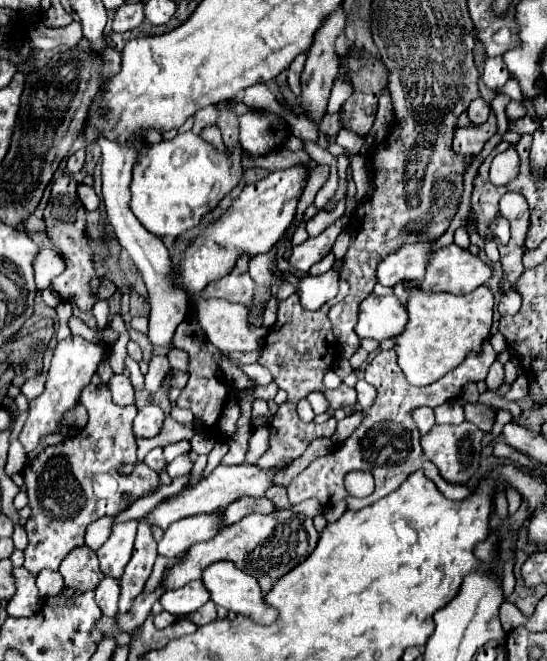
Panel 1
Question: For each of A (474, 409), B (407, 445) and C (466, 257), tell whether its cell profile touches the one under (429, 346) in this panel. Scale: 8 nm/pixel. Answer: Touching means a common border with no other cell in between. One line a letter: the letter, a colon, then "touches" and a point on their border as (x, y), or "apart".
A: apart
B: touches (440, 376)
C: touches (449, 292)

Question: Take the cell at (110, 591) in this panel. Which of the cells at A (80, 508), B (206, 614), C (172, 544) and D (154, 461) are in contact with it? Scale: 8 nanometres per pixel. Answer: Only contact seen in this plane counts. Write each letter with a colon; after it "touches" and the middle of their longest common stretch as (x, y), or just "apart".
A: apart
B: apart
C: apart
D: apart

